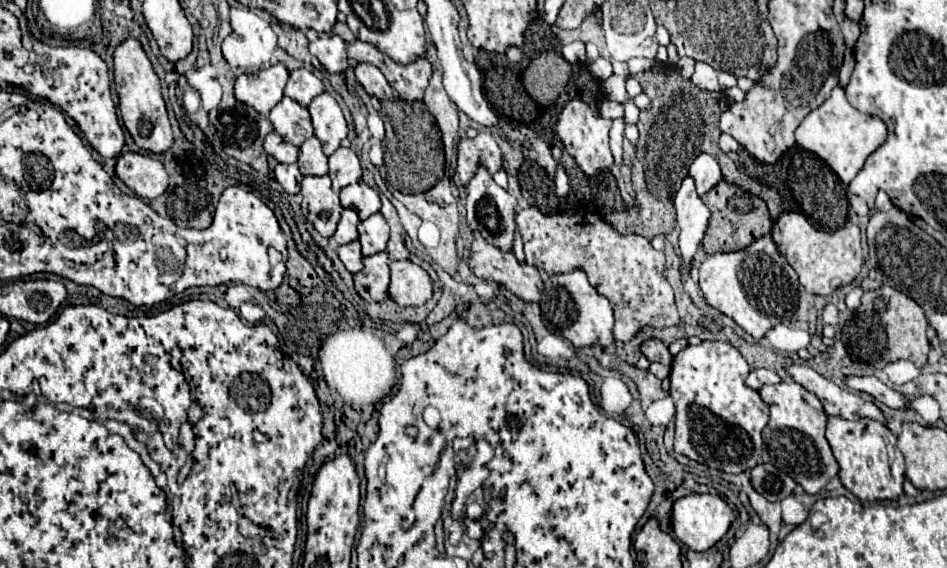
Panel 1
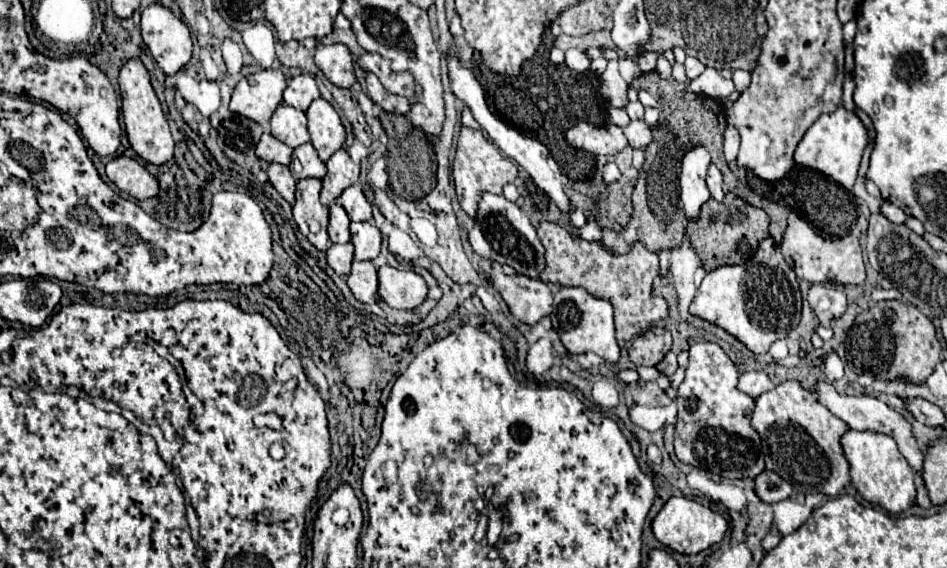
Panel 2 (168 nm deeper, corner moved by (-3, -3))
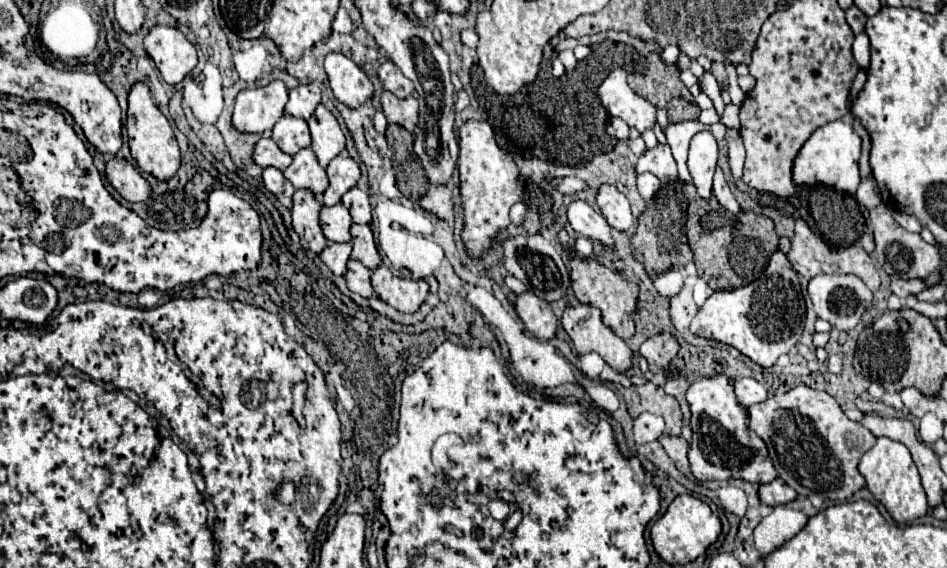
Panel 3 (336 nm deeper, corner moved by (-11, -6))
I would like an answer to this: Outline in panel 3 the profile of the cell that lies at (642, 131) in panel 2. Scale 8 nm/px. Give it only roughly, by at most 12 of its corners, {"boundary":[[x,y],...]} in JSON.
{"boundary":[[658,143],[640,157],[636,173],[654,173],[662,183],[678,175],[666,143]]}

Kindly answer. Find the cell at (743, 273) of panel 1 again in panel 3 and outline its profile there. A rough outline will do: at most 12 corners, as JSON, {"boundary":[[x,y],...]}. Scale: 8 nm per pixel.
{"boundary":[[774,251],[760,279],[714,291],[690,331],[772,367],[798,343],[798,273]]}

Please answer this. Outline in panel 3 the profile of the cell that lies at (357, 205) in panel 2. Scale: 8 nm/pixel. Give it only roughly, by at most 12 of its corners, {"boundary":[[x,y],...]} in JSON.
{"boundary":[[352,187],[342,197],[354,223],[370,223],[368,193]]}

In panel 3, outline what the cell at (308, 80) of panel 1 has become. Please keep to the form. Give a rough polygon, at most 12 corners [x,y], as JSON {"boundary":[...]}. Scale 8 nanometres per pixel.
{"boundary":[[314,81],[290,89],[286,113],[308,121],[322,91]]}

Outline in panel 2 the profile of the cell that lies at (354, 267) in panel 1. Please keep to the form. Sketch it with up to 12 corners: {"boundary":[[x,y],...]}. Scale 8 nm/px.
{"boundary":[[352,242],[332,244],[326,250],[328,266],[348,276]]}

